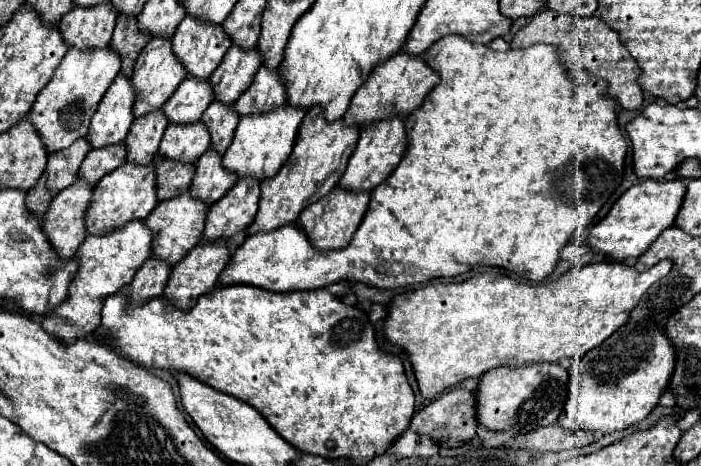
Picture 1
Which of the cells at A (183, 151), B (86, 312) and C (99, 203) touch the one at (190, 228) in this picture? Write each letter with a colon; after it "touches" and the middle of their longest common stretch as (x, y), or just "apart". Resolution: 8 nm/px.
A: apart
B: touches (152, 236)
C: touches (152, 210)

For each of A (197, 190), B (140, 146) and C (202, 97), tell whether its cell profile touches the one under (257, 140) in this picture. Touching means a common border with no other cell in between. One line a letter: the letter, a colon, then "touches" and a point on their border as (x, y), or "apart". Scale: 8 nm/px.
A: touches (227, 169)
B: apart
C: apart

